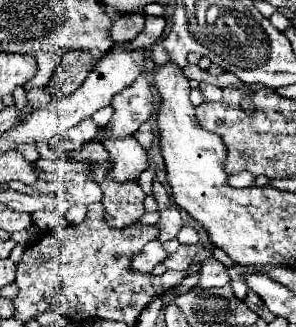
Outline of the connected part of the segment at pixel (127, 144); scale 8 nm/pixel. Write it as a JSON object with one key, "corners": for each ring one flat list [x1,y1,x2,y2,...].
{"corners":[[101,131,101,137,105,137,105,149,111,153,113,159,113,179,137,179,141,171,145,171,147,151,139,145,135,135,107,137,105,131]]}

